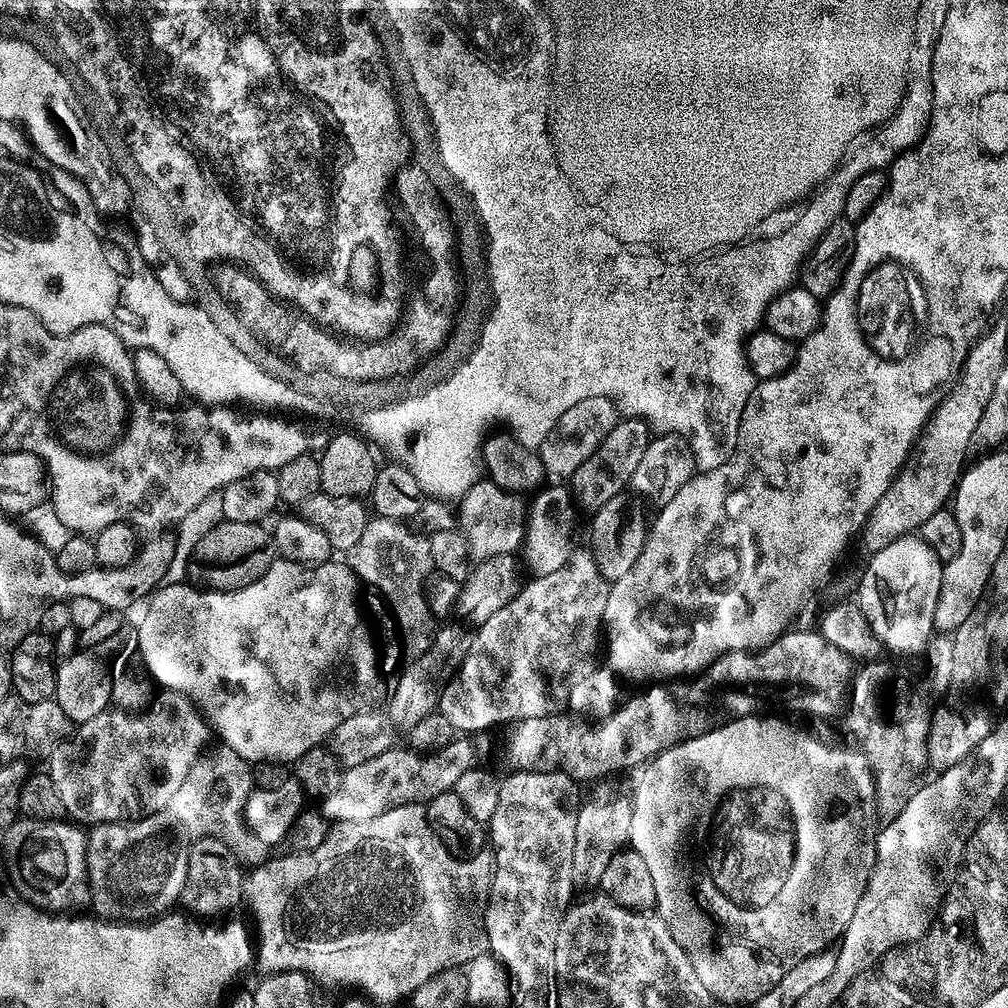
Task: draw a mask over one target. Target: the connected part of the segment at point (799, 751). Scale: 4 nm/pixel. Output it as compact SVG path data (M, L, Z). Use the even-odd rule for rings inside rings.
M740 716L737 720L732 720L729 724L717 723L715 726L703 732L700 736L691 736L689 740L681 740L679 744L674 744L659 752L652 760L647 760L640 764L631 773L632 788L632 813L630 814L630 830L628 834L628 844L631 851L636 852L646 862L646 870L650 872L650 879L654 882L654 894L656 895L655 911L666 922L670 934L674 934L674 942L682 946L686 958L690 958L690 966L698 973L698 978L706 990L710 990L713 1001L724 1004L748 1004L755 1005L758 998L762 998L776 987L778 982L791 971L792 968L799 968L801 964L819 956L825 950L831 949L843 937L846 926L850 918L854 918L854 910L858 910L858 902L868 885L868 879L872 873L872 868L876 865L876 834L878 831L878 817L876 815L876 783L872 777L872 767L868 764L868 757L864 755L859 747L839 748L836 744L827 744L824 740L819 740L816 736L811 736L804 728L795 728L788 720L779 720L776 716Z

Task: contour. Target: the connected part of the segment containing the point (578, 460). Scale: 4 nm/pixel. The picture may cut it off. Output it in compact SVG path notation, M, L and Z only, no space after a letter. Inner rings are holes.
M588 396L567 405L559 420L549 425L549 433L536 440L536 453L543 464L545 481L549 485L561 485L567 481L574 470L590 458L619 419L619 408L611 397Z

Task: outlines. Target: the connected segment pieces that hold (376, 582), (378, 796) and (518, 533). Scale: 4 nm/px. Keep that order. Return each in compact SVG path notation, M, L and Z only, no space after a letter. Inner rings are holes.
M385 516L369 519L362 538L346 553L346 563L361 585L369 584L392 607L392 616L404 635L402 660L422 660L431 649L438 629L426 586L424 590L424 579L433 575L434 569L428 540L420 540L421 533L411 532L408 526L399 520L387 520Z
M457 738L427 754L420 750L393 746L381 756L345 767L338 790L323 797L324 818L340 824L361 824L403 804L427 805L434 798L438 798L438 794L453 791L458 778L462 778L462 774L481 763L480 748L472 740L475 739Z
M487 478L476 481L467 494L460 498L458 518L461 523L468 522L464 533L468 539L473 561L479 562L506 554L517 553L525 538L526 504L519 493L506 492Z

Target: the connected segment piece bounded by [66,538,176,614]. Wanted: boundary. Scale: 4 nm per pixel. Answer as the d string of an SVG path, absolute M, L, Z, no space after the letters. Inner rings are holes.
M152 538L148 545L141 547L137 551L136 556L130 563L121 568L102 568L95 567L90 570L82 570L82 574L74 574L66 576L66 601L71 602L78 598L94 598L97 602L102 602L102 606L109 612L127 613L127 608L132 608L136 603L147 601L153 591L165 583L168 571L170 570L171 560L175 554L175 539L156 540L160 538Z

